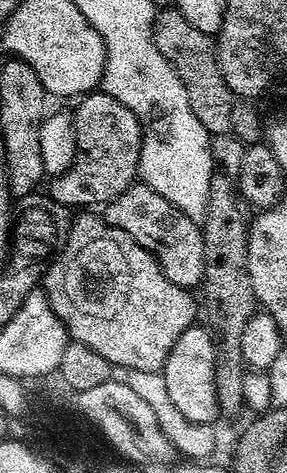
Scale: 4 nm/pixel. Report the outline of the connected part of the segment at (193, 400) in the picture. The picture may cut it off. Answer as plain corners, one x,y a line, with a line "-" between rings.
193,326
176,339
164,363
162,375
166,390
182,418
199,424
217,423
216,418
218,419
221,413
218,398
215,396
215,346
212,333
207,327

